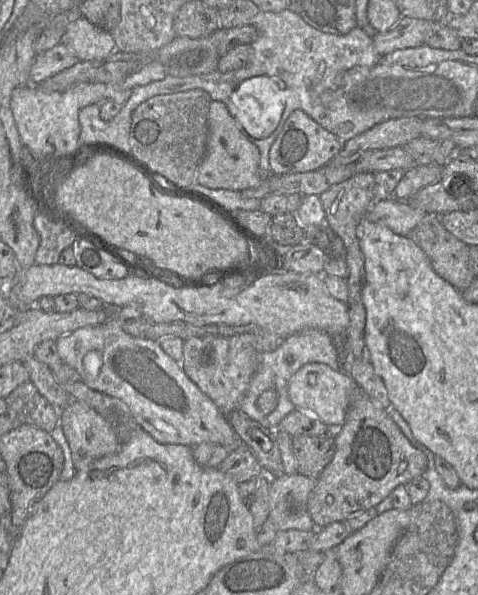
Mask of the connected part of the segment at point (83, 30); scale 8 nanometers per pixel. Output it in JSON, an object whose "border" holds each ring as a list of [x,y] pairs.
{"border":[[[79,17],[67,25],[61,43],[65,44],[79,61],[101,60],[116,50],[111,33],[84,17]]]}

